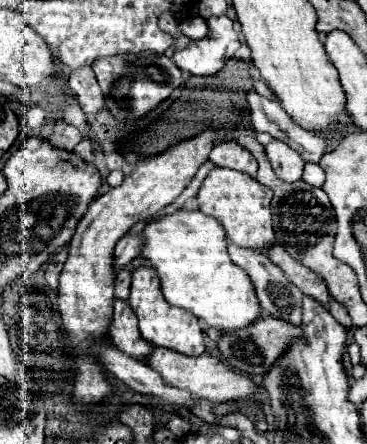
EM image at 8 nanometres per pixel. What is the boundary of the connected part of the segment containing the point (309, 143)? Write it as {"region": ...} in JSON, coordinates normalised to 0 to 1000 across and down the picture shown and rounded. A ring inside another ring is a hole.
{"region":[[[673,205],[673,232],[695,295],[722,295],[749,313],[777,318],[826,354],[826,363],[864,367],[875,358],[891,336],[880,300],[820,291],[782,255],[771,255],[771,241],[755,227],[738,227],[700,205]]]}

